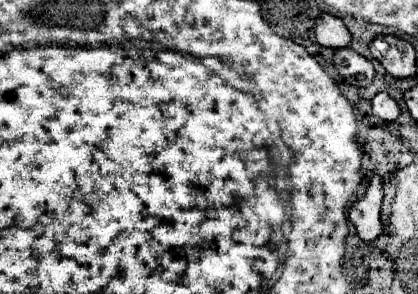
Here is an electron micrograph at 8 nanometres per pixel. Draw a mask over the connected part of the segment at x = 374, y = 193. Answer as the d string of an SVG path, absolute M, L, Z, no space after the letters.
M374 176L370 180L366 196L350 208L350 220L364 242L374 242L382 234L382 220L380 220L382 198L384 198L382 178Z

